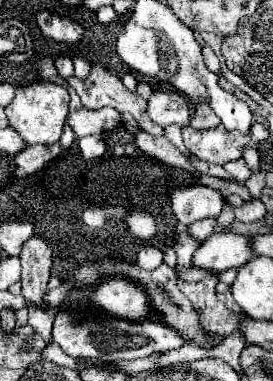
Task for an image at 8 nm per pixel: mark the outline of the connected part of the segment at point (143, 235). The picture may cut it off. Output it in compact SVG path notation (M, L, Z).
M134 211L126 217L126 227L130 229L130 233L134 237L140 237L140 239L150 239L152 231L154 231L152 217L148 213L140 213L140 211Z

